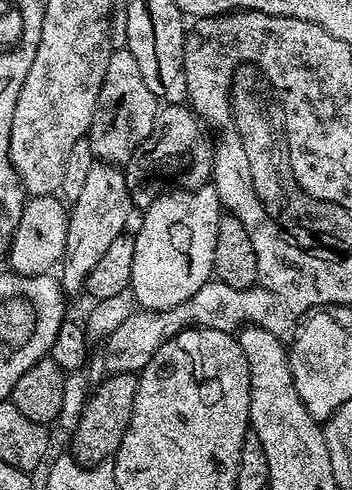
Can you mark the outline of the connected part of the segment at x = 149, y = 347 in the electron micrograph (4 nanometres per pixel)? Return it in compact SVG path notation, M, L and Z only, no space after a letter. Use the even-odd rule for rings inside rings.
M210 279L206 285L199 287L199 291L195 291L195 295L191 295L191 299L179 303L179 307L163 311L138 308L128 316L127 320L103 341L105 365L110 374L140 374L141 369L148 370L152 366L155 351L159 351L163 343L167 343L183 330L194 327L236 334L246 325L258 325L271 331L271 335L275 335L280 341L288 342L295 333L292 320L294 321L294 318L283 299L279 299L279 295L271 291L260 287L236 289L222 281Z

